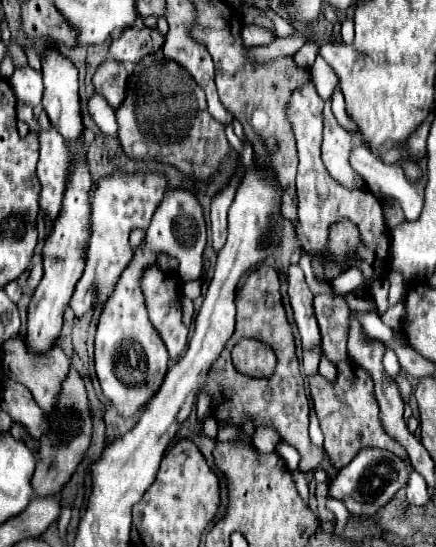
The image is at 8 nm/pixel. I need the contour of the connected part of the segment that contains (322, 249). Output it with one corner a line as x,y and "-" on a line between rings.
305,83
291,93
291,99
285,107
287,119
291,123
297,155
299,155
299,173
297,173
297,241
307,255
327,257
327,235
329,227
341,219
349,219
357,225
361,245
355,249
357,261
353,263
363,271
365,281
381,277
389,271
389,229
381,213
381,203
367,191
349,191
341,187
333,177
329,177
321,161
321,139
323,139
323,99
317,95
313,83

